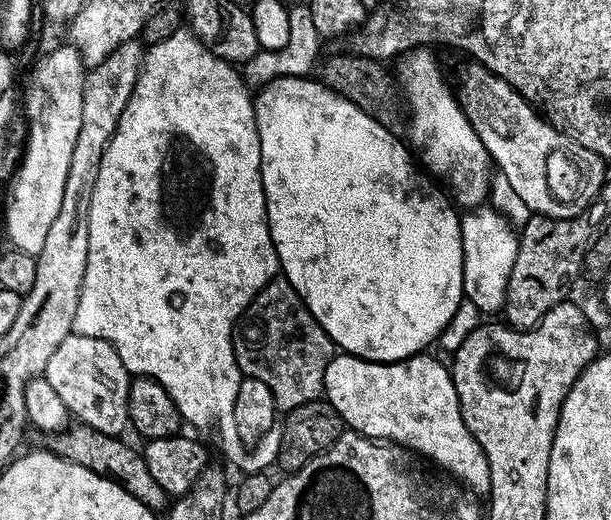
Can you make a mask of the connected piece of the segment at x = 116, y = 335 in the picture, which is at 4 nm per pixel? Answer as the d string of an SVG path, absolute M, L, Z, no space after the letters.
M183 29L183 31L175 31L172 35L164 37L160 43L155 43L152 47L146 48L143 56L143 72L137 81L137 85L133 89L133 97L129 101L129 105L125 105L125 113L121 117L121 121L117 125L117 129L113 133L113 137L109 141L109 145L105 149L105 157L101 157L101 169L97 173L97 181L93 185L93 193L89 201L89 257L85 261L85 277L81 285L81 293L77 301L77 317L75 318L74 334L84 335L85 337L97 337L109 341L113 345L113 349L117 349L117 357L121 357L121 361L125 365L125 369L132 376L152 379L157 381L165 389L165 393L173 401L173 405L177 405L179 410L179 418L184 424L192 423L195 427L211 427L215 426L219 430L219 439L223 442L223 451L236 463L242 470L247 473L263 473L268 470L267 466L274 464L279 457L279 431L271 430L264 439L260 439L258 443L252 443L246 447L244 443L237 437L237 425L233 421L233 401L237 401L237 389L239 388L239 380L241 372L235 354L233 353L233 345L231 344L231 333L236 321L249 304L255 299L255 295L265 286L270 279L276 278L280 274L279 258L277 257L277 249L273 245L273 237L269 229L269 221L267 220L267 202L265 201L265 189L263 188L263 178L261 177L261 145L259 144L259 130L257 129L257 121L255 120L255 100L252 92L247 92L247 87L243 84L243 79L238 75L236 68L225 62L221 57L217 57L209 48L194 35L191 30Z

